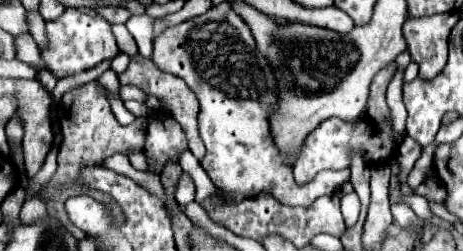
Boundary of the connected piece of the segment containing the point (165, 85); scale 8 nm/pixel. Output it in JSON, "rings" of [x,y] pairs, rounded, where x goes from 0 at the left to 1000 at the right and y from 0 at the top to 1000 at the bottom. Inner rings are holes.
{"rings":[[[300,207],[283,231],[283,255],[309,255],[309,303],[330,303],[330,319],[343,319],[348,375],[365,375],[365,422],[378,422],[378,438],[382,438],[382,486],[391,494],[391,510],[404,542],[408,598],[417,606],[417,622],[425,637],[438,637],[443,590],[438,590],[438,558],[434,558],[430,510],[425,510],[430,406],[425,406],[421,375],[404,351],[404,335],[395,319],[387,319],[374,295],[348,287],[343,271],[335,271],[330,239],[309,231]]]}

